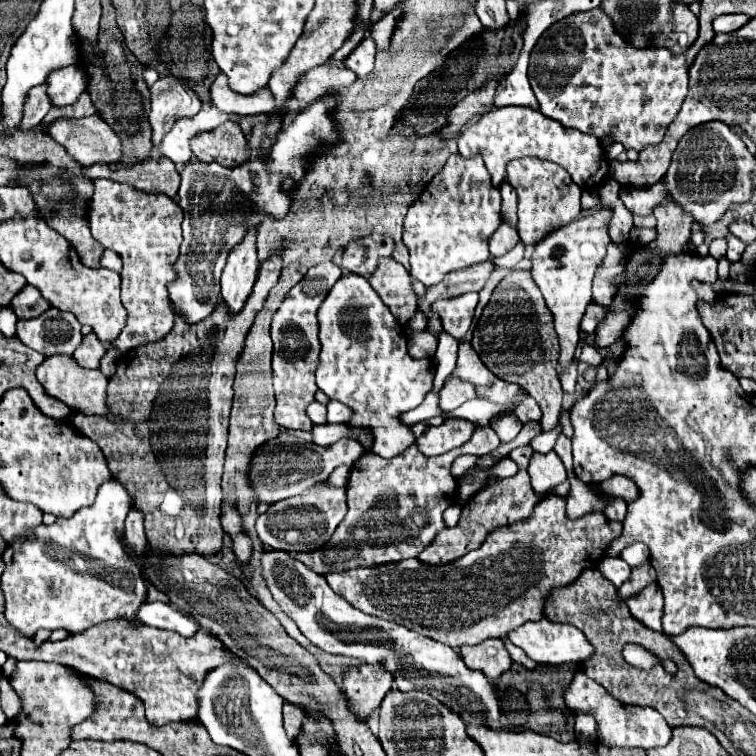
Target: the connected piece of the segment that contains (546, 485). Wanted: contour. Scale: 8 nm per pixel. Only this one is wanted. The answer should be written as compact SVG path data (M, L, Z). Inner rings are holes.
M555 452L533 454L529 462L531 485L537 494L547 494L563 480L567 480L567 470Z

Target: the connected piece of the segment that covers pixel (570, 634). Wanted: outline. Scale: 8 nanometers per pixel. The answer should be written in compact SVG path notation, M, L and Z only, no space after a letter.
M549 620L525 622L517 630L511 630L507 634L507 638L515 646L519 646L537 664L557 664L559 666L565 662L583 662L585 658L589 658L593 654L593 646L587 642L585 634L581 634L581 630L577 630L571 624L553 624Z

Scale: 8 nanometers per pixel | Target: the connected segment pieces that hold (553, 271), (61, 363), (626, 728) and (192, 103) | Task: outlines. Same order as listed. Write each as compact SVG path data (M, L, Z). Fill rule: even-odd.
M595 210L585 216L579 216L569 222L569 226L561 226L553 234L537 242L535 252L531 256L531 276L547 300L547 306L555 320L555 332L561 344L561 358L557 362L559 372L563 372L571 364L575 348L579 344L581 314L585 314L585 308L591 302L591 280L597 266L605 258L607 244L611 242L607 234L609 218L611 210Z
M49 356L43 360L43 364L37 368L37 380L45 388L45 392L51 398L57 398L65 402L71 412L85 414L85 416L105 416L109 418L109 406L107 406L107 384L109 380L101 374L101 370L87 370L81 368L75 358L71 356Z
M577 672L571 680L571 684L565 690L565 704L575 714L593 714L597 718L597 736L605 746L611 748L657 748L671 740L671 728L665 722L665 718L653 710L643 706L631 706L615 700L601 684L587 678L583 672Z
M163 76L151 86L149 124L153 130L153 146L159 146L163 136L173 128L177 118L191 118L201 110L197 94L181 80Z

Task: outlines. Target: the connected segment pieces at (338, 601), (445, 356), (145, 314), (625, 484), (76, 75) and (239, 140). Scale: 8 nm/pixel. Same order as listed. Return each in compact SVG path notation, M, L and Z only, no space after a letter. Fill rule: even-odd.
M265 550L261 554L261 564L269 590L281 610L321 650L329 654L359 658L365 664L383 664L395 676L395 684L401 692L427 692L441 704L449 706L455 714L459 714L463 722L487 724L501 716L493 682L487 680L483 672L469 670L457 650L437 640L425 638L401 624L359 612L349 602L345 602L345 598L335 594L323 576L315 574L287 552Z
M441 332L439 334L439 346L437 346L437 352L433 356L435 364L437 364L437 376L441 376L441 382L439 378L435 378L435 390L441 390L445 378L453 372L455 368L455 360L457 360L457 340L453 336L449 336L447 332Z
M101 178L95 180L93 198L85 204L85 218L89 220L93 238L103 248L117 252L123 260L121 300L129 312L129 320L111 348L129 352L137 346L165 338L175 324L175 314L171 312L167 298L167 284L175 280L173 264L179 258L183 240L181 206L165 194L147 194L129 184Z
M613 476L613 478L609 478L607 482L603 482L603 484L599 484L599 488L603 490L603 494L605 496L611 496L611 498L615 498L615 496L619 496L619 498L623 498L625 502L633 502L635 498L637 498L637 486L635 486L635 482L631 482L629 478L623 478L623 476Z
M65 66L61 70L53 70L47 76L47 94L51 106L57 108L75 104L85 88L87 88L87 78L79 66Z
M225 122L213 132L199 134L191 142L191 150L199 162L219 162L225 168L235 168L251 158L247 138L235 122Z

